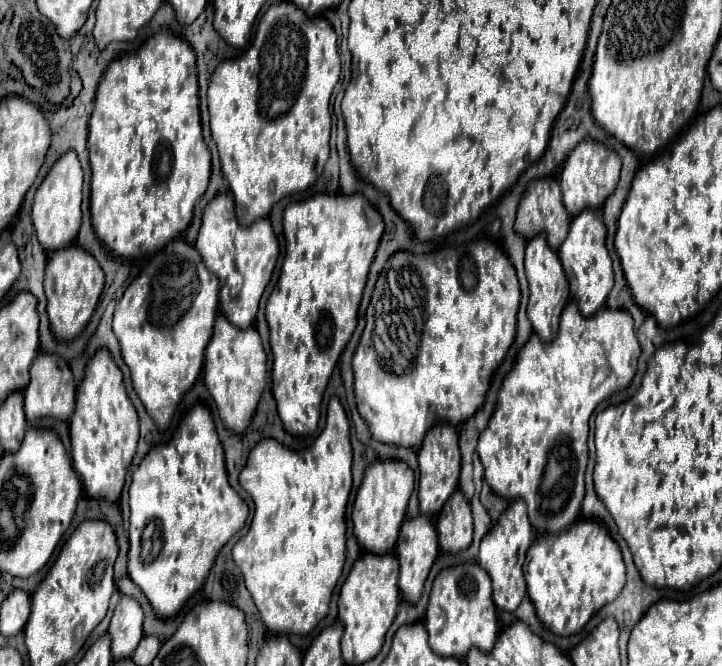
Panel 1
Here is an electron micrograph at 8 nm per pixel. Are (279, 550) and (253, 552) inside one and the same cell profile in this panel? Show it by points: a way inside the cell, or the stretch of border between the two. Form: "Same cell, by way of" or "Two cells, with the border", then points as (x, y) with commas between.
Same cell, by way of (266, 546)

